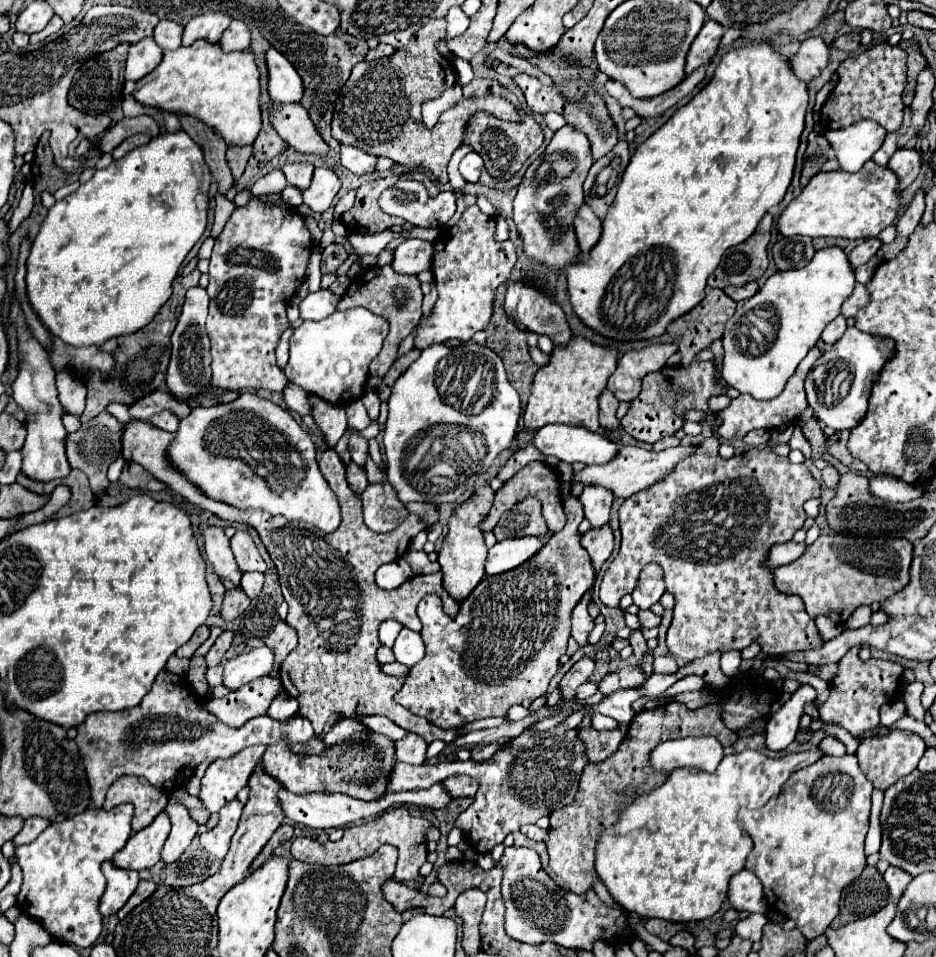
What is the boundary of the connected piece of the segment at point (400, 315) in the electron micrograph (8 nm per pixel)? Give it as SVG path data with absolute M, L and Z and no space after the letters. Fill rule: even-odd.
M389 263L385 267L379 267L379 269L369 267L365 271L361 271L357 281L353 281L349 285L349 289L345 291L345 295L343 295L341 303L339 303L339 311L347 311L347 309L353 309L353 307L365 307L365 309L373 311L375 315L389 319L389 333L385 337L383 349L377 355L377 359L373 359L373 363L369 367L371 375L385 375L389 371L389 367L397 359L399 343L421 321L421 301L423 301L423 291L421 291L421 281L417 279L417 275L397 273L393 269L393 263Z

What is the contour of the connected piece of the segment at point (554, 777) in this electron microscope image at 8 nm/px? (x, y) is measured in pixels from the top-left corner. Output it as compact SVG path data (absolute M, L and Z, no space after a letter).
M561 725L545 733L521 733L513 743L501 749L487 761L453 761L453 763L421 763L407 765L395 761L387 791L409 791L409 789L427 789L435 783L445 781L449 775L469 775L479 781L479 801L485 801L485 807L475 807L475 811L463 811L455 827L463 829L469 843L479 853L489 853L497 843L503 843L507 833L519 831L527 823L535 823L543 815L551 815L555 809L565 807L573 801L577 791L579 775L587 765L585 745L577 739L577 731L569 731Z

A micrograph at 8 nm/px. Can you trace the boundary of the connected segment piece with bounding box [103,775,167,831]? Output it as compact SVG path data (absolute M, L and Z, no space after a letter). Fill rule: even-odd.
M123 775L121 779L117 779L109 787L103 809L111 809L111 807L121 805L121 803L133 803L135 805L133 831L141 831L165 809L167 795L161 789L153 787L143 777Z

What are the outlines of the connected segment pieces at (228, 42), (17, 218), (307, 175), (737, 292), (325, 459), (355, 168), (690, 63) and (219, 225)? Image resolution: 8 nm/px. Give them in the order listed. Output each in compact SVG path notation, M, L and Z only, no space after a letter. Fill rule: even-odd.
M233 19L233 23L229 25L229 29L225 31L225 35L221 37L221 47L225 51L241 51L247 49L251 43L251 29L243 19Z
M27 183L25 189L23 189L23 195L21 195L21 201L19 201L19 205L17 205L17 209L13 211L13 217L11 217L11 221L9 221L9 229L11 229L11 231L15 231L25 217L29 217L31 209L33 209L33 203L35 203L33 185Z
M293 163L293 165L285 165L281 171L285 173L287 183L299 187L301 191L305 191L305 189L309 187L311 177L313 177L313 165L311 165L311 163Z
M747 283L747 285L741 285L741 287L735 287L735 285L727 285L725 287L725 293L733 299L733 301L747 301L751 299L751 295L757 291L757 283Z
M131 419L123 427L123 457L127 461L143 465L159 481L167 483L173 491L177 491L191 503L215 513L225 521L241 521L259 533L265 549L269 551L277 567L283 599L289 603L287 621L297 629L299 635L299 645L283 659L279 677L283 689L299 701L299 715L305 715L313 723L317 737L325 733L325 725L329 719L333 719L333 725L337 725L343 719L383 715L393 719L401 727L421 735L427 743L435 739L447 743L453 741L459 731L445 731L427 721L425 717L417 717L407 707L401 707L393 701L393 695L401 689L403 679L385 675L375 657L377 649L381 647L379 625L383 621L395 619L407 629L421 631L417 605L425 595L437 593L443 601L443 611L449 617L459 613L459 605L441 587L441 573L415 575L395 591L379 589L375 583L375 571L379 569L379 565L401 557L409 549L411 539L425 527L419 517L409 515L391 533L373 533L363 523L361 499L351 491L345 465L335 453L335 449L327 449L319 461L323 477L327 479L335 495L339 493L341 525L333 533L325 535L313 529L309 523L287 521L285 517L271 517L265 511L233 509L225 503L205 499L205 495L201 495L201 491L197 491L187 479L183 479L181 473L171 471L169 463L165 461L165 451L173 437L173 433L161 431L155 425L149 425L149 421Z
M341 147L341 165L357 175L367 175L367 173L375 173L375 165L377 165L377 157L359 151L357 147Z
M709 19L703 29L699 31L697 39L693 41L691 49L689 49L689 55L687 55L687 73L695 71L697 67L705 65L711 61L711 57L717 53L717 47L719 47L719 41L723 37L723 27L719 23L715 23L713 19Z
M219 192L215 195L216 207L214 210L214 224L210 233L211 237L218 237L226 222L237 206L223 197Z

